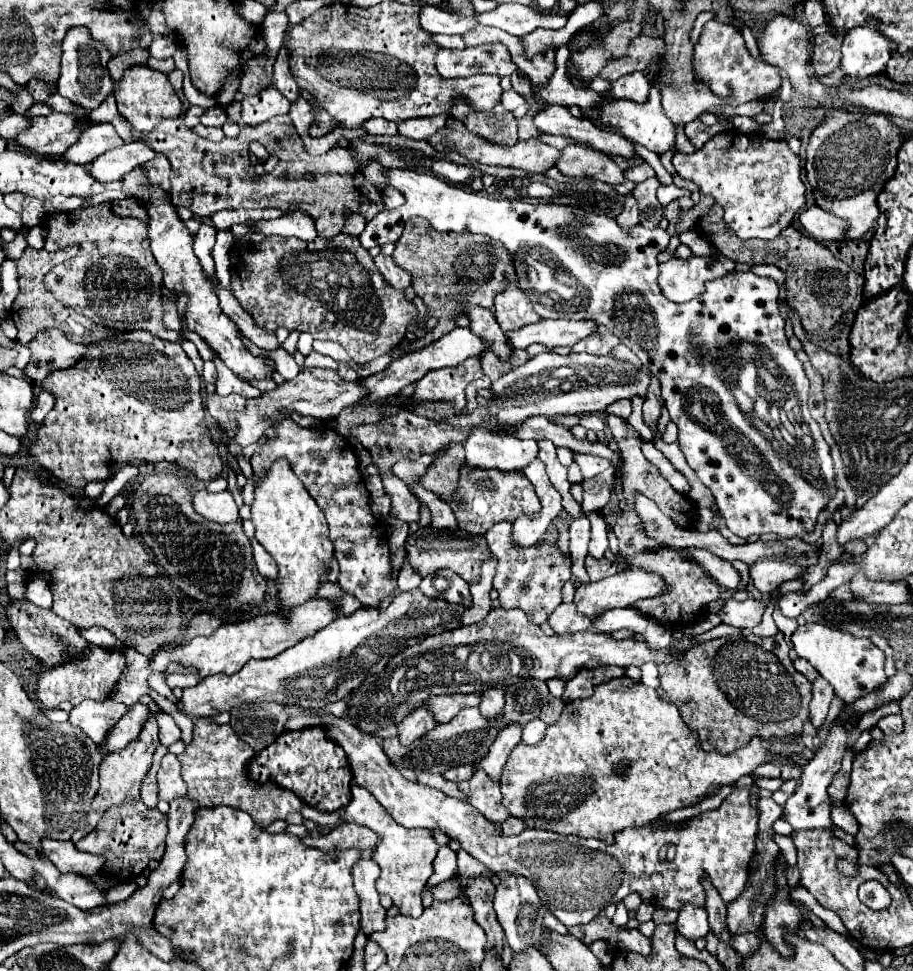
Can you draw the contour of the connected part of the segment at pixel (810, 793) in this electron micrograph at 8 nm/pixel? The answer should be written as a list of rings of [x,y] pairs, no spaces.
[[[843,712],[841,716],[837,716],[831,726],[829,726],[829,736],[827,740],[819,746],[819,750],[815,752],[813,760],[809,760],[809,764],[803,768],[801,774],[801,786],[797,788],[797,792],[787,800],[787,806],[783,808],[783,820],[787,820],[795,830],[807,830],[807,828],[829,828],[831,826],[831,802],[829,802],[829,794],[827,788],[833,780],[833,776],[837,774],[837,770],[841,768],[841,760],[843,754],[849,750],[849,728],[847,726],[857,726],[857,722],[861,720],[863,714],[849,714]]]

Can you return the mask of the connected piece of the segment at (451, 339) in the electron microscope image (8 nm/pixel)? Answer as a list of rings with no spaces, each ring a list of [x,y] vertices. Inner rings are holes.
[[[455,328],[455,330],[451,330],[449,334],[445,334],[443,338],[439,338],[437,342],[425,346],[423,350],[417,350],[417,352],[413,352],[413,354],[403,356],[401,360],[391,362],[385,372],[373,374],[373,376],[365,378],[365,380],[361,382],[361,384],[369,390],[369,394],[365,396],[365,400],[369,402],[369,400],[383,400],[383,398],[387,398],[387,396],[393,396],[393,394],[397,394],[403,386],[421,380],[429,370],[439,370],[439,368],[445,368],[445,366],[457,366],[457,364],[461,364],[463,360],[467,360],[467,358],[471,358],[471,356],[481,356],[483,350],[487,350],[485,344],[483,344],[481,338],[475,336],[469,328]]]

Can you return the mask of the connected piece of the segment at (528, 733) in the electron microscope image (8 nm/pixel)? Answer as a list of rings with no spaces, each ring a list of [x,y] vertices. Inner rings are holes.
[[[535,718],[533,722],[529,722],[529,724],[523,728],[523,742],[529,744],[529,746],[541,742],[541,738],[543,738],[543,734],[545,734],[545,728],[547,728],[547,724],[543,724],[539,718]]]

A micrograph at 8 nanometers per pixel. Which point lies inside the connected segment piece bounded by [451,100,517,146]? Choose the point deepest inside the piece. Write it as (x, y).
(501, 127)

